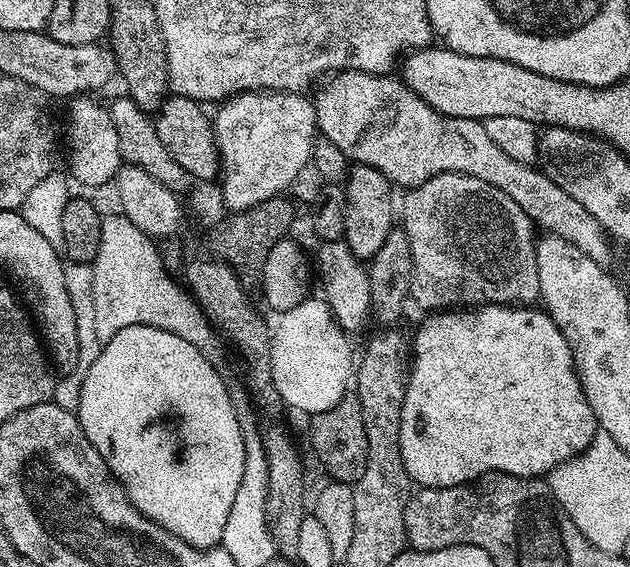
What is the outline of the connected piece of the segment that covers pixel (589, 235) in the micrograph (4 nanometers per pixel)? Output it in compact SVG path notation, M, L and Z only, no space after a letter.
M340 71L332 74L326 80L327 84L313 95L315 104L315 125L320 136L328 138L333 144L341 149L341 153L347 156L352 164L364 163L381 173L396 188L410 189L429 181L435 175L441 173L461 173L462 175L472 175L481 181L489 181L501 193L513 197L521 209L530 217L531 222L538 225L544 232L565 237L581 253L593 257L597 265L610 268L612 240L604 231L602 225L581 205L581 201L573 201L561 185L557 185L538 166L530 162L514 159L505 153L505 149L500 149L485 133L482 122L478 119L466 119L465 117L449 117L437 109L433 109L413 89L409 89L402 78L390 79L390 74L370 75L364 71Z

